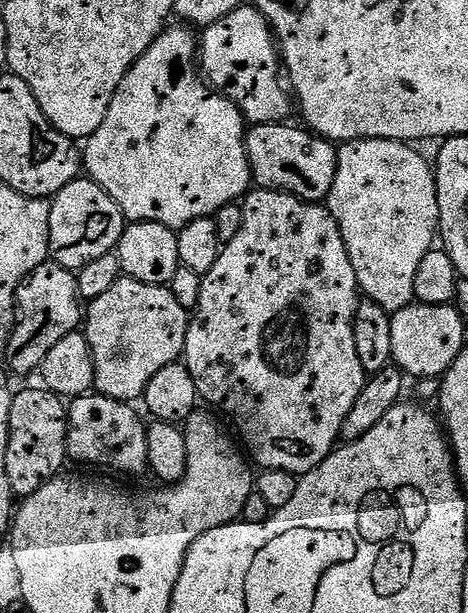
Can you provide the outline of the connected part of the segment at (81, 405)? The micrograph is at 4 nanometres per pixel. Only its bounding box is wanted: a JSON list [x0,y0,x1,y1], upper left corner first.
[66,392,148,474]

